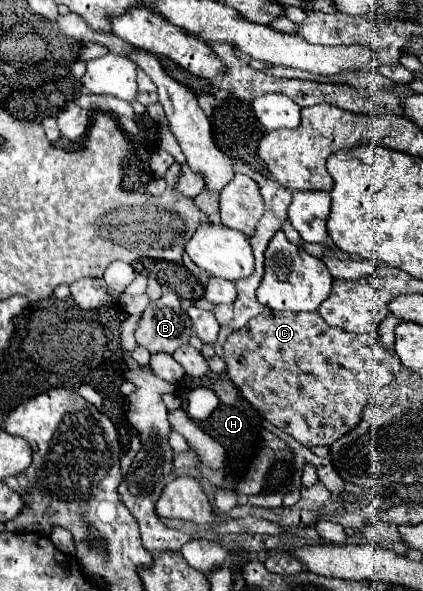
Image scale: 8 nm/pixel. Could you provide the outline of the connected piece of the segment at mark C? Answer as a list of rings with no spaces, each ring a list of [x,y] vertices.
[[[271,312],[269,316],[255,316],[227,338],[223,358],[229,378],[241,390],[243,398],[263,418],[307,448],[331,446],[339,436],[351,432],[351,428],[363,420],[363,408],[367,408],[369,398],[381,386],[389,384],[395,378],[395,372],[401,370],[399,358],[385,350],[375,334],[349,334],[331,328],[317,316],[317,312]]]

